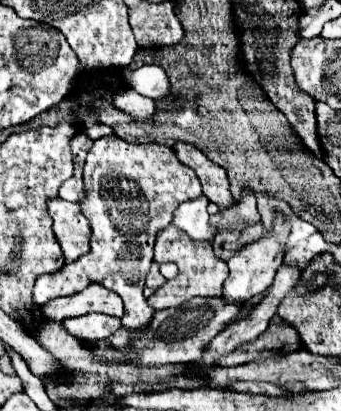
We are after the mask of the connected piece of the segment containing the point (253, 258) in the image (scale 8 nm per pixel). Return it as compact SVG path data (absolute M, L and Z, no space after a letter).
M273 211L273 227L271 231L267 231L265 237L261 237L255 243L243 245L229 261L229 279L223 285L223 297L227 301L239 301L245 303L249 299L253 299L255 295L261 295L267 291L267 287L273 283L273 277L279 269L279 265L283 263L283 255L285 255L285 239L289 237L289 219L285 219L285 215L281 211Z

